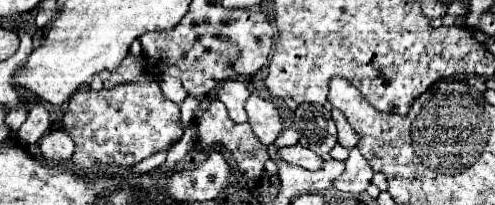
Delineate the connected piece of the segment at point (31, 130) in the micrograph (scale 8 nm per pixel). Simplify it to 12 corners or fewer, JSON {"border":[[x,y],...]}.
{"border":[[37,104],[17,130],[23,144],[35,144],[47,132],[47,108]]}

